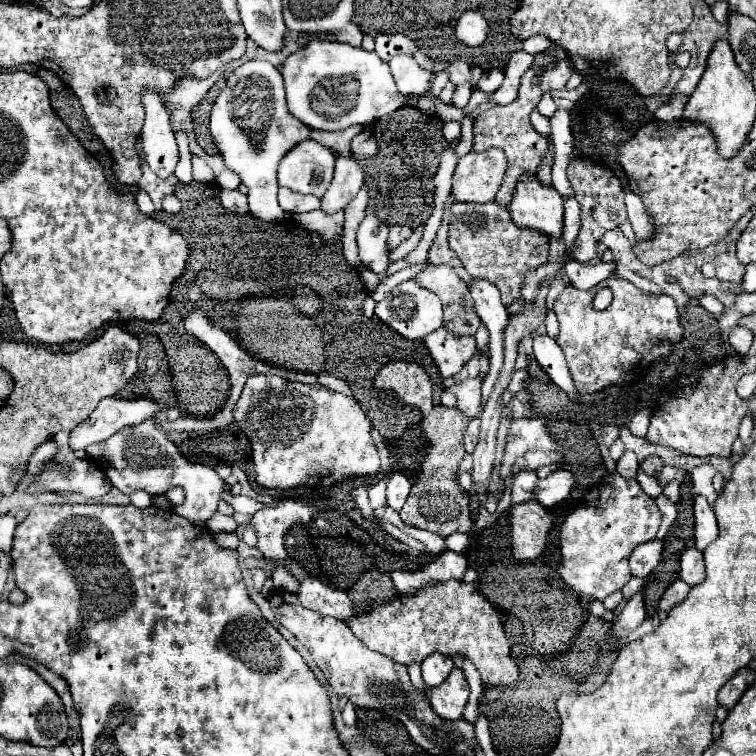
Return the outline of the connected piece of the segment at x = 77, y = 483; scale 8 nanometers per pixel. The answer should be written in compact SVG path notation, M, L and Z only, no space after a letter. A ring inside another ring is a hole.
M66 430L58 431L58 433L52 437L54 443L58 445L58 451L56 451L56 455L54 455L48 463L44 463L44 467L40 469L40 473L32 477L32 483L28 485L28 493L30 493L30 495L50 493L50 491L52 491L52 493L68 491L68 493L82 493L82 495L88 497L88 499L98 499L98 497L104 497L106 493L110 493L110 489L112 489L110 479L108 479L104 473L98 473L98 469L94 469L90 461L76 457L76 453L74 453L74 451L70 449L70 445L68 445L69 435L69 430Z

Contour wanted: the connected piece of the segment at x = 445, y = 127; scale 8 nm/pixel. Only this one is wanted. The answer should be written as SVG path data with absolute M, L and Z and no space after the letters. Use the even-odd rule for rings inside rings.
M446 121L446 123L442 123L442 131L444 131L444 137L448 141L452 141L452 145L454 145L458 135L460 135L460 125L454 123L454 121Z

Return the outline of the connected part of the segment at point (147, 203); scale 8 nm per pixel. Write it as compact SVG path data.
M138 189L136 203L138 203L138 209L142 209L142 213L146 213L146 215L150 215L154 211L154 203L152 203L150 195L144 189Z

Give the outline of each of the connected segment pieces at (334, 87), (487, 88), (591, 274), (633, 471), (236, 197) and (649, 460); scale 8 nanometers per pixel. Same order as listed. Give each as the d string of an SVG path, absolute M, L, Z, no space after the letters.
M310 41L282 63L288 109L302 123L320 131L340 131L358 123L372 123L406 105L408 97L400 95L390 69L380 57L362 47L338 41Z
M492 69L492 71L482 75L482 79L478 81L476 87L484 93L494 93L502 85L502 81L504 81L504 73L500 69Z
M568 259L568 263L564 265L564 271L568 273L568 279L570 279L570 283L574 287L590 289L590 287L598 285L600 281L608 279L616 271L616 267L618 267L616 261L590 266L584 265L584 263L576 261L576 259Z
M626 451L620 461L618 461L618 469L616 469L622 477L634 479L638 475L638 459L634 455L634 451Z
M222 191L222 205L226 211L236 213L236 215L246 215L248 213L248 203L246 203L246 195L242 195L240 191Z
M650 455L650 457L646 457L646 459L640 463L640 469L642 469L646 475L658 475L660 469L662 469L662 459L656 457L656 455Z

